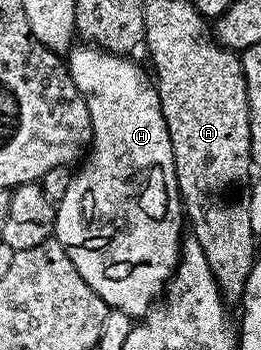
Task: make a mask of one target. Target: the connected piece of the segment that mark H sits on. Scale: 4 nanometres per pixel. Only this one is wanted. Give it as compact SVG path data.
M92 44L74 45L67 55L71 80L75 80L75 88L79 88L91 112L93 141L87 157L80 163L81 171L73 174L73 182L63 200L56 203L55 241L65 247L79 276L91 284L106 306L123 312L128 318L140 320L162 297L167 283L174 277L177 263L181 261L183 207L177 187L173 145L157 87L150 75L145 75L131 59L110 54Z

